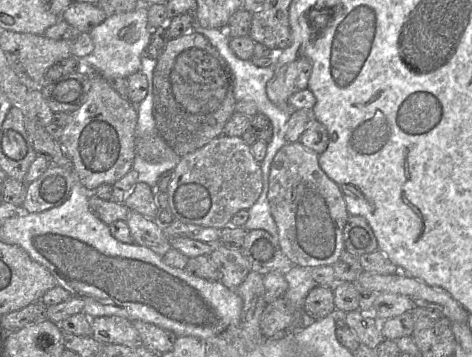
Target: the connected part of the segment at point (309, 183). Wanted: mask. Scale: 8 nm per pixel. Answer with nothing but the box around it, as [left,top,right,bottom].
[268,142,349,267]

